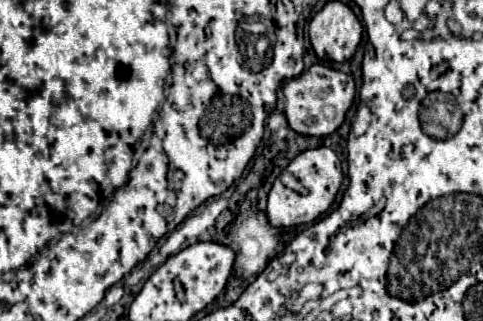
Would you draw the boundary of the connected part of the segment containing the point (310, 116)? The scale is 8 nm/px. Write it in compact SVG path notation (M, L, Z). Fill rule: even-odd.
M312 65L308 71L290 79L284 85L284 97L286 97L284 113L290 127L296 133L324 137L334 133L344 123L344 115L354 101L354 93L356 93L356 87L350 75L324 65Z

